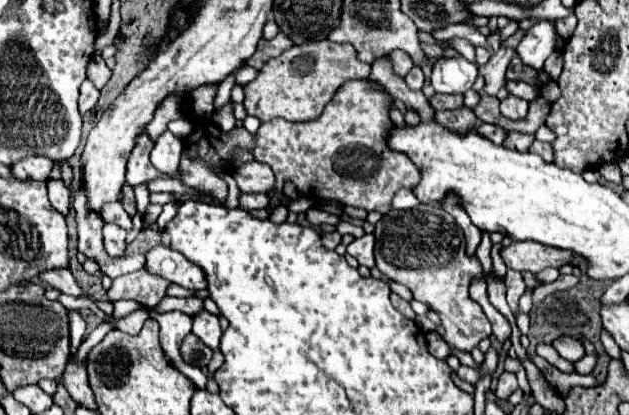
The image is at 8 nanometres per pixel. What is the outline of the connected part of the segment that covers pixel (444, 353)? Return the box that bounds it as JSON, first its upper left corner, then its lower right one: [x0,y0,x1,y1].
[428,335,450,359]

